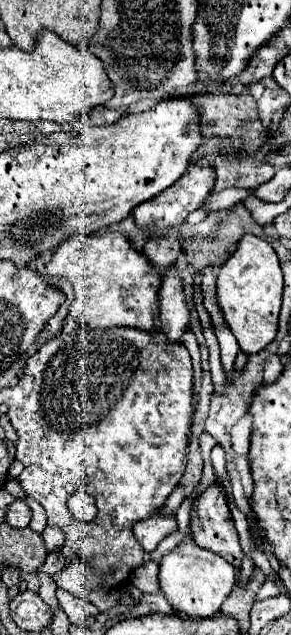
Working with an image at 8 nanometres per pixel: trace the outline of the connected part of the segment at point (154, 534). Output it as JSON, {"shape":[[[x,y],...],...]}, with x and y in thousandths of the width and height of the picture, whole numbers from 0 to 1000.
{"shape":[[[540,805],[519,817],[491,817],[491,820],[464,824],[464,830],[457,830],[464,849],[485,855],[485,861],[505,871],[519,871],[540,861],[540,855],[553,855],[553,849],[595,836],[608,836],[601,814],[560,814],[553,805]]]}

